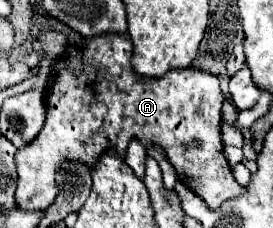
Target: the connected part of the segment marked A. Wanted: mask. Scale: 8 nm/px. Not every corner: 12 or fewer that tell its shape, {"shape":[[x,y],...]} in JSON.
{"shape":[[128,35],[88,39],[16,151],[16,207],[56,197],[132,137],[166,149],[210,209],[238,185],[214,73],[132,67]]}

